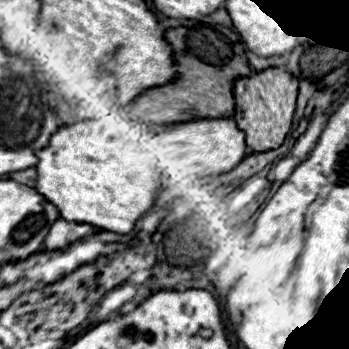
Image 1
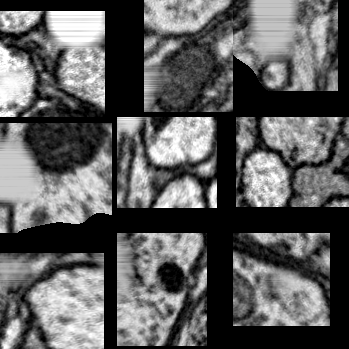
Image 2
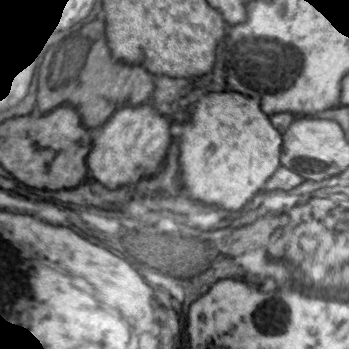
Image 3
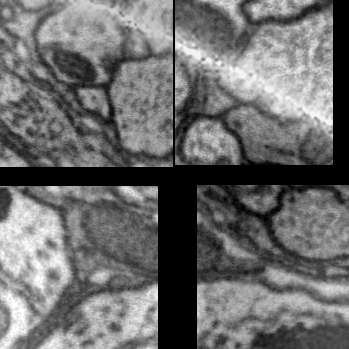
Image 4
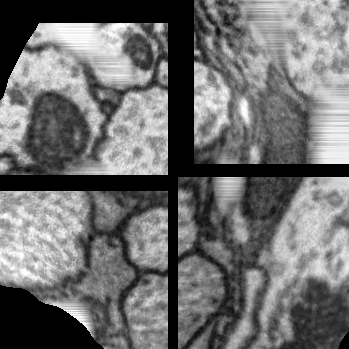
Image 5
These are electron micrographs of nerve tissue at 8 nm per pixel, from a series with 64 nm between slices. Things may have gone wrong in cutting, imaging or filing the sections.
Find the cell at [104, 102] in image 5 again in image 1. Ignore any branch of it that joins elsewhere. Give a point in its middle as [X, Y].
[27, 177]

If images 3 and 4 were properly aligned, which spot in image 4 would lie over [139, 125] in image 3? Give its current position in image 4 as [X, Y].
[213, 137]

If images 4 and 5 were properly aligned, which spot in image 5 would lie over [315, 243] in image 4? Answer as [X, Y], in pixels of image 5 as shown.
[204, 298]

